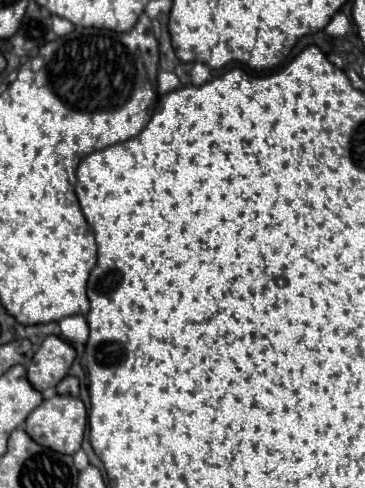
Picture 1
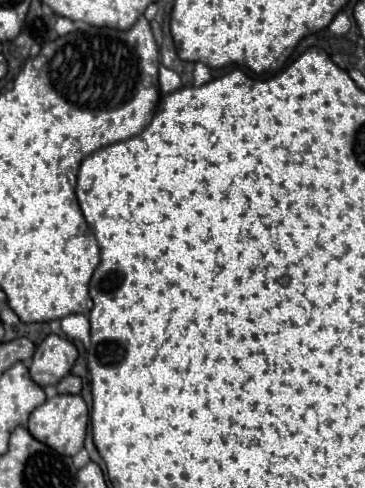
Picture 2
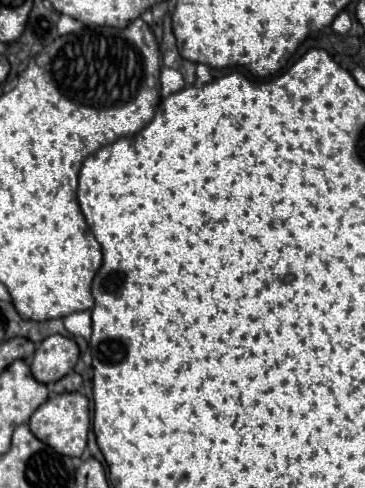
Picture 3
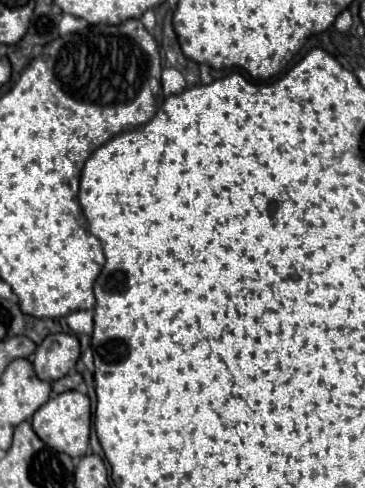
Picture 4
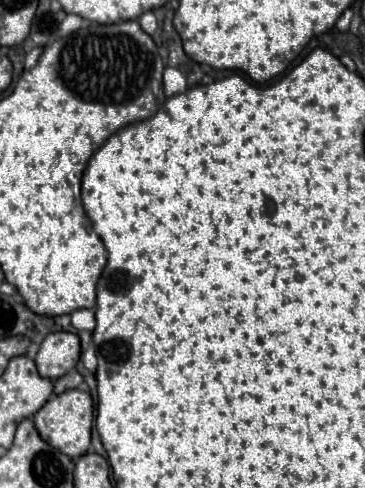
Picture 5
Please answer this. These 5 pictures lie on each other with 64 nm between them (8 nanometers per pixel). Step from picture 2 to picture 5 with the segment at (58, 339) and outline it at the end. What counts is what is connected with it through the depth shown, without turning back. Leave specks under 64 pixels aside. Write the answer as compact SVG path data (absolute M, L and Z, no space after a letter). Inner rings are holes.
M52 332L40 344L36 366L40 376L56 380L76 366L80 358L80 338L74 332Z

